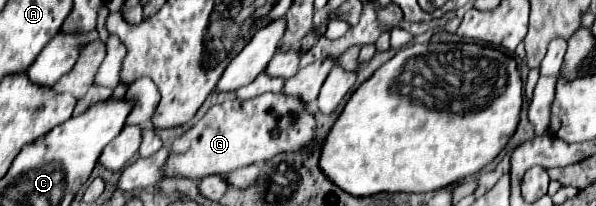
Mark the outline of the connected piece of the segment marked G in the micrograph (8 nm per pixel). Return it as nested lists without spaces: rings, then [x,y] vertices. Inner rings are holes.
[[[262,94],[252,100],[226,100],[212,106],[202,120],[178,136],[170,144],[162,178],[200,180],[212,174],[228,174],[232,170],[262,164],[280,152],[306,148],[316,132],[314,116],[298,98],[286,94]]]

